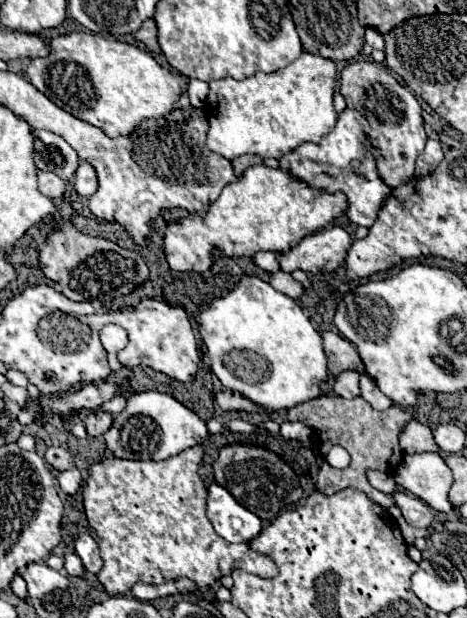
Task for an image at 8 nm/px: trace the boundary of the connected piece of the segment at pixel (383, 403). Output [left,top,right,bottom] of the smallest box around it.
[360,375,392,409]

